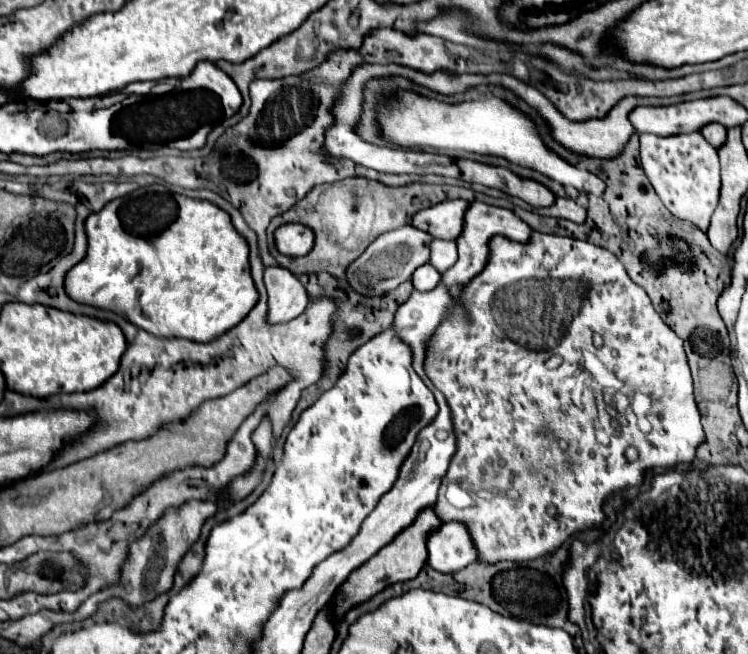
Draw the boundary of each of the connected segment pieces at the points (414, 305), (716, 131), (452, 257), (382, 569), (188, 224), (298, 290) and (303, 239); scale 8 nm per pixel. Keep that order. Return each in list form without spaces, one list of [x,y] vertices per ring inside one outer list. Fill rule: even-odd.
[[[437,287],[437,289],[431,289],[431,291],[425,291],[425,293],[421,293],[421,291],[413,291],[411,293],[411,297],[399,307],[399,311],[397,311],[397,315],[395,315],[395,323],[393,323],[393,329],[399,333],[399,337],[403,339],[403,341],[407,341],[409,345],[411,345],[411,349],[413,349],[413,367],[415,367],[415,371],[419,373],[419,377],[423,379],[423,381],[427,381],[429,377],[425,375],[425,357],[427,357],[427,341],[431,339],[431,335],[435,333],[435,329],[443,323],[443,319],[449,315],[449,313],[453,313],[453,297],[449,295],[449,291],[447,291],[447,287]]]
[[[709,123],[709,125],[705,125],[703,129],[701,129],[701,133],[703,133],[703,137],[713,145],[713,147],[721,147],[723,143],[725,143],[725,139],[727,139],[727,127],[723,127],[723,125],[719,125],[719,123]]]
[[[433,239],[429,263],[437,268],[439,272],[450,269],[458,259],[457,245],[455,241],[441,241]]]
[[[429,505],[427,509],[423,509],[423,513],[419,513],[419,517],[415,519],[415,525],[411,525],[411,529],[403,529],[403,533],[399,533],[399,537],[395,537],[395,541],[391,541],[375,557],[371,557],[371,561],[363,563],[359,569],[355,569],[349,575],[349,579],[339,587],[337,595],[333,597],[335,617],[341,621],[343,615],[351,607],[371,599],[375,593],[383,591],[391,583],[415,579],[415,575],[425,567],[425,561],[427,561],[427,533],[431,533],[431,529],[439,529],[439,527],[441,527],[441,523],[435,517],[435,509],[433,509],[433,505]]]
[[[149,185],[149,187],[141,187],[121,199],[115,199],[111,203],[107,203],[99,213],[93,213],[91,217],[87,217],[85,221],[85,229],[87,229],[87,239],[89,239],[89,249],[83,261],[79,261],[75,265],[75,269],[71,269],[67,273],[67,281],[65,281],[65,289],[67,295],[79,303],[85,305],[93,305],[93,307],[103,307],[103,309],[111,309],[115,313],[119,313],[121,317],[125,317],[127,321],[131,321],[133,325],[157,335],[157,337],[183,337],[183,339],[191,339],[197,343],[209,343],[217,337],[221,337],[223,333],[227,333],[229,329],[233,329],[237,323],[241,323],[247,313],[251,311],[251,307],[255,307],[259,293],[255,289],[253,277],[251,277],[251,265],[249,265],[249,245],[247,241],[237,233],[237,229],[231,223],[231,217],[219,209],[213,203],[207,201],[199,201],[199,199],[191,199],[185,195],[177,195],[167,191],[163,185]]]
[[[283,267],[265,269],[265,287],[269,293],[269,321],[283,323],[299,317],[309,305],[307,289],[297,275]]]
[[[287,223],[275,231],[275,241],[277,241],[277,249],[283,255],[301,257],[313,249],[315,235],[313,235],[311,227],[307,227],[307,225]]]

